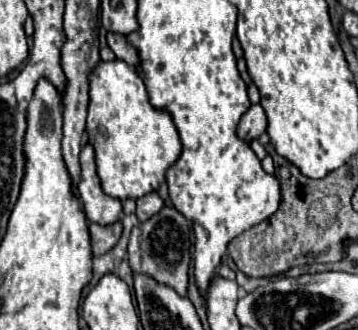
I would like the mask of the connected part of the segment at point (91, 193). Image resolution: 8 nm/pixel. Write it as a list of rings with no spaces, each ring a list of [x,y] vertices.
[[[90,143],[82,147],[80,165],[82,165],[82,181],[78,185],[78,191],[80,191],[80,199],[88,221],[94,221],[100,225],[110,225],[118,221],[122,213],[122,203],[104,193],[96,173],[94,147]]]

